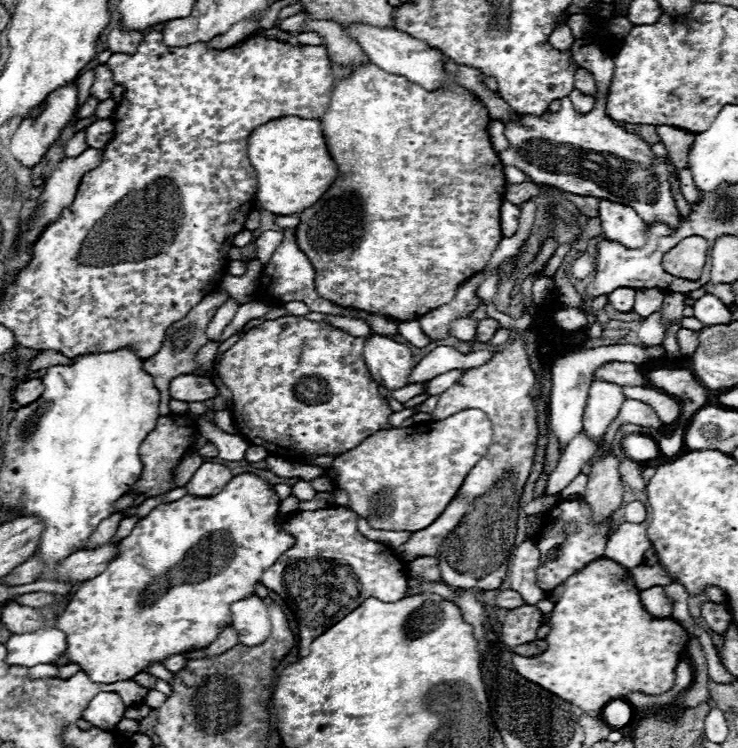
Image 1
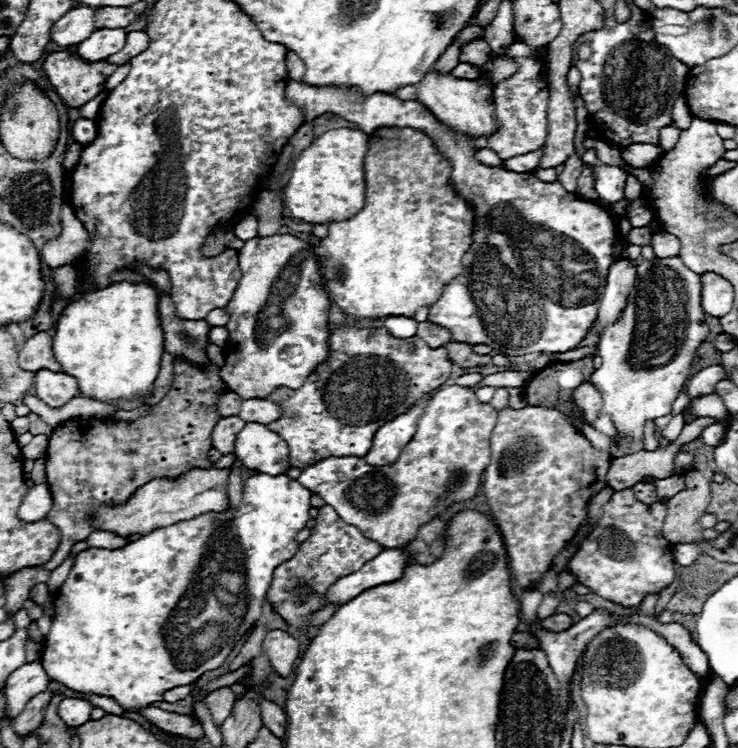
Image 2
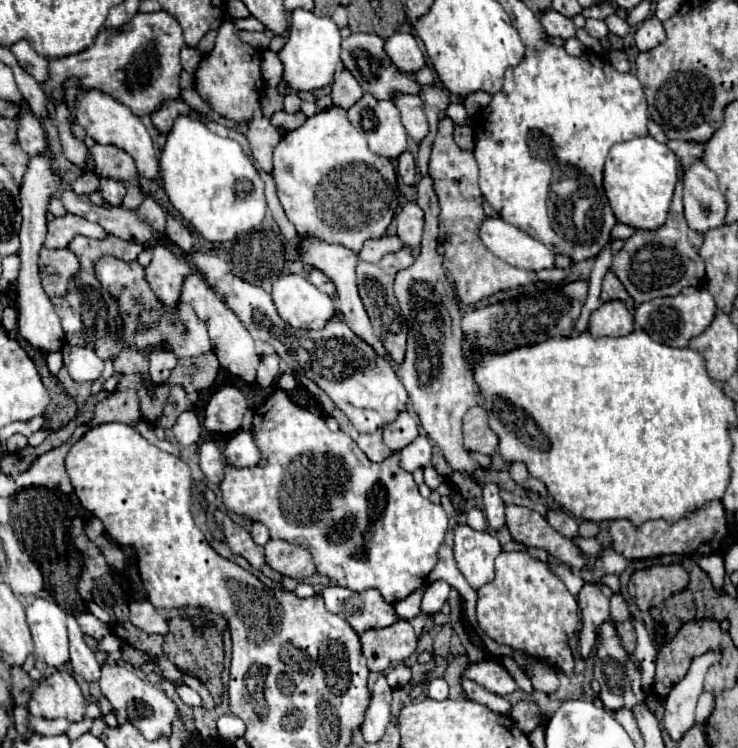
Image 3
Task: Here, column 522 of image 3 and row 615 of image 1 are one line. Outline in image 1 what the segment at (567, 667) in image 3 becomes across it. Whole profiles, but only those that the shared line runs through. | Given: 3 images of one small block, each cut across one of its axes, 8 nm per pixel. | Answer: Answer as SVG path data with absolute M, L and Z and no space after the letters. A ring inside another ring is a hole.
M598 558L566 580L566 590L556 602L550 614L552 632L546 636L548 648L538 656L518 656L512 654L514 668L526 680L550 690L552 694L568 700L570 704L584 710L584 714L602 720L602 710L608 702L616 698L626 698L632 692L644 692L658 696L674 686L676 666L686 652L690 642L688 632L670 618L654 618L646 612L640 602L640 590L634 586L630 570L608 558Z

